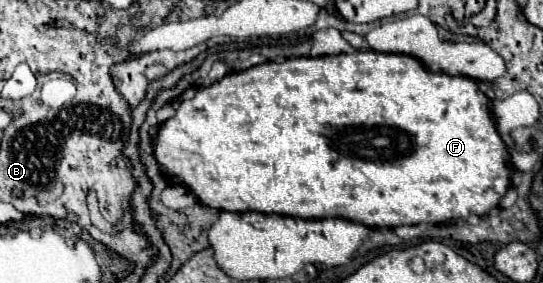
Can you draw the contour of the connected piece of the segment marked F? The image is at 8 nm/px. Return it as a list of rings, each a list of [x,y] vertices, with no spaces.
[[[354,51],[354,53],[340,53],[340,55],[324,55],[324,57],[290,57],[282,63],[274,63],[274,61],[266,61],[260,65],[254,65],[250,69],[238,71],[238,73],[228,73],[226,77],[222,77],[220,81],[202,87],[196,91],[196,95],[192,99],[184,99],[180,103],[180,107],[176,109],[176,115],[170,117],[168,121],[164,121],[158,129],[156,141],[154,141],[154,157],[158,161],[158,165],[170,175],[180,179],[188,191],[192,195],[198,197],[198,203],[218,209],[218,211],[234,211],[234,213],[242,213],[242,211],[260,211],[260,213],[278,213],[278,215],[288,215],[288,217],[300,217],[300,219],[326,219],[326,217],[342,217],[342,219],[350,219],[354,223],[366,225],[366,227],[398,227],[398,225],[416,225],[416,223],[444,223],[444,221],[460,221],[466,219],[470,213],[476,215],[486,215],[490,209],[494,209],[498,205],[498,201],[506,195],[508,187],[510,187],[510,167],[508,167],[508,153],[506,153],[506,145],[492,121],[490,115],[490,99],[478,89],[478,83],[468,79],[468,77],[452,77],[446,73],[432,73],[432,71],[424,71],[424,67],[418,63],[418,59],[410,57],[410,55],[384,55],[378,51]]]

